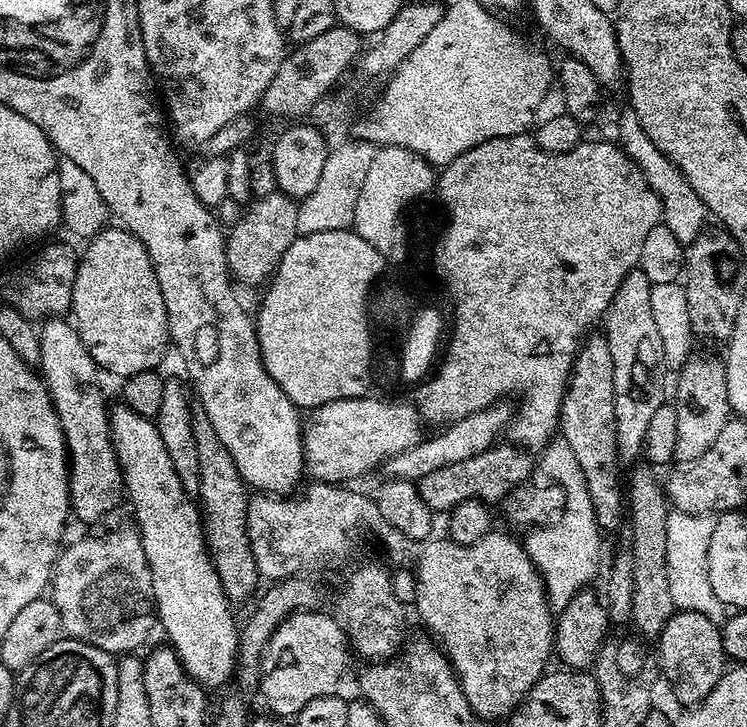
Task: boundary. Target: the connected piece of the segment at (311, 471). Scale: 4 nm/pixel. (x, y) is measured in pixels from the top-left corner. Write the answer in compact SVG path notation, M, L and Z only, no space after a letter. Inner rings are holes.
M364 394L349 400L321 404L307 417L302 428L304 437L304 466L307 475L321 484L343 485L371 468L385 463L389 456L410 450L422 439L422 421L415 403L391 404Z

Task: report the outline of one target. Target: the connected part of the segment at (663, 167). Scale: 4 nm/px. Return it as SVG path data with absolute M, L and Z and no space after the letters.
M631 110L625 111L625 116L620 120L618 143L625 154L636 163L638 170L642 170L654 194L658 194L663 227L668 228L670 234L674 234L674 238L678 238L680 245L691 244L701 232L705 231L706 209L704 203L698 198L698 194L694 194L690 182L686 182L686 178L677 170L674 162L670 162L670 158L666 158L666 154L662 154L662 150L658 150L654 142L650 142L646 130L642 130L638 118Z

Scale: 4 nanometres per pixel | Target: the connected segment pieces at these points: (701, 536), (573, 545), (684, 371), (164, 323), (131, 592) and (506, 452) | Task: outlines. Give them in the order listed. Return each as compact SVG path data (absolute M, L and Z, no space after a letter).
M669 511L666 522L666 566L670 578L670 598L682 612L706 614L710 622L723 625L726 619L726 605L714 594L708 573L710 534L714 534L716 516Z
M553 436L551 442L542 449L538 456L538 468L548 475L545 477L551 483L564 491L564 508L551 523L537 531L540 532L537 536L523 537L522 543L544 580L549 608L561 610L595 578L600 568L602 529L594 518L594 506L590 502L590 492L586 490L586 480L578 466L578 458L574 458L574 450L570 450L570 442L566 442L564 436Z
M689 357L688 361L679 369L678 382L676 384L676 400L674 407L677 413L677 441L675 443L674 458L682 464L691 463L706 452L718 438L721 430L728 424L731 415L729 396L726 390L725 370L723 361L712 360L708 362L704 358Z
M105 226L87 241L88 244L78 256L74 290L72 291L71 319L76 325L78 334L90 350L97 369L113 372L119 378L127 378L139 372L151 372L159 369L164 351L170 348L168 335L168 315L150 254L138 237L123 226Z
M132 526L116 528L105 536L84 536L66 548L57 555L50 581L50 599L58 610L61 633L69 640L81 640L83 644L103 652L135 653L135 648L158 624L156 602L152 599L152 575L146 562L146 550L142 550L139 531Z
M500 442L482 454L474 454L474 458L466 458L466 462L450 462L442 466L442 470L426 474L426 478L418 481L420 497L436 514L447 514L454 506L458 506L458 502L466 500L500 502L531 477L528 475L531 474L532 468L534 472L534 456L531 451L511 442Z

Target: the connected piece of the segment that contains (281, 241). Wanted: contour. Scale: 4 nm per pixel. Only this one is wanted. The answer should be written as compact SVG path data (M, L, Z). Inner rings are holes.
M277 190L257 197L241 218L231 225L225 239L225 248L229 271L239 283L258 284L275 271L281 257L299 236L298 205L297 201Z

